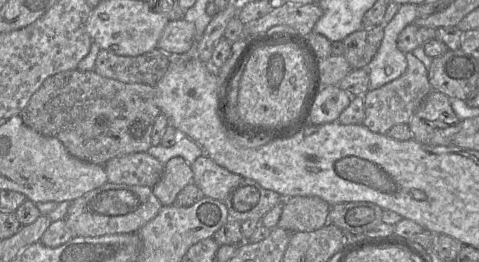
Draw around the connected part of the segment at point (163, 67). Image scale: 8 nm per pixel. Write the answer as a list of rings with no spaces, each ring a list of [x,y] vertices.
[[[158,48],[138,56],[119,56],[100,49],[94,71],[124,83],[155,86],[168,71],[170,63],[171,56]]]

